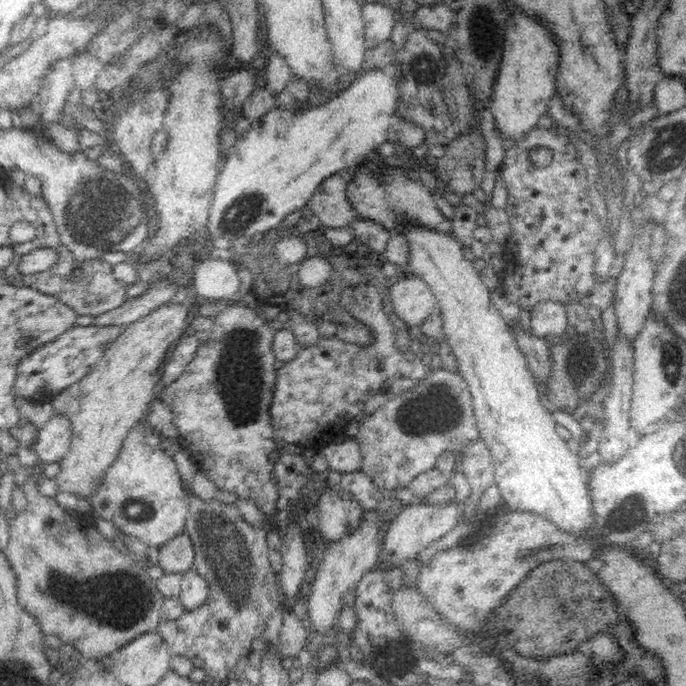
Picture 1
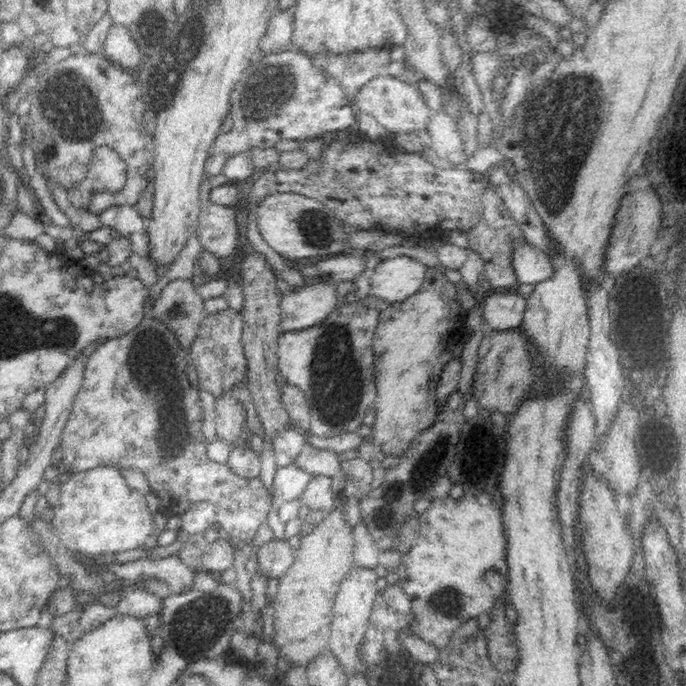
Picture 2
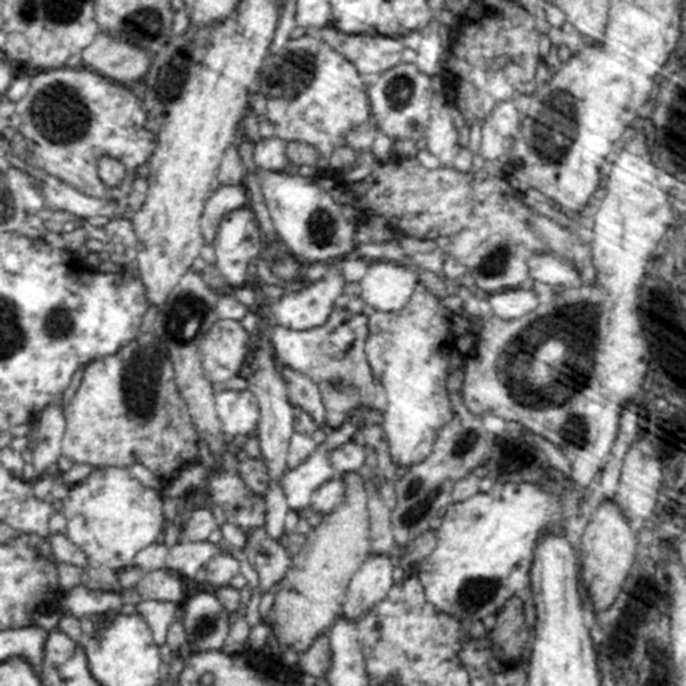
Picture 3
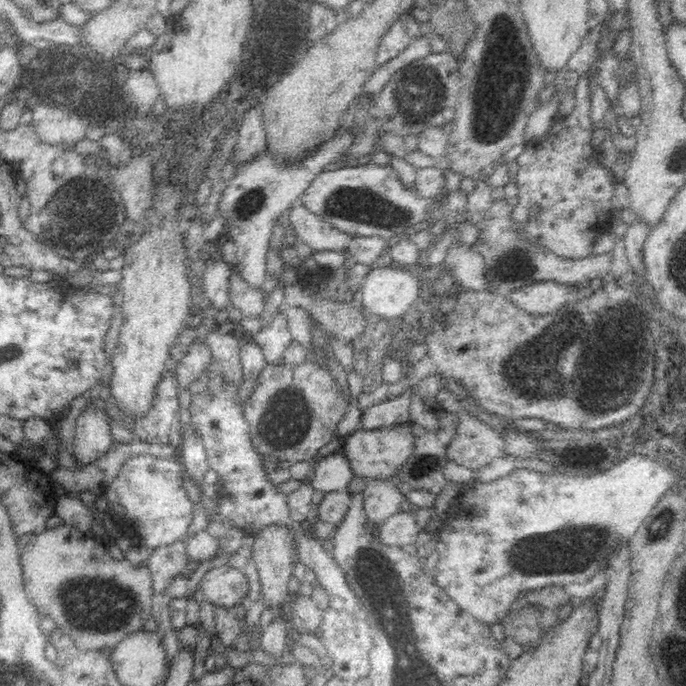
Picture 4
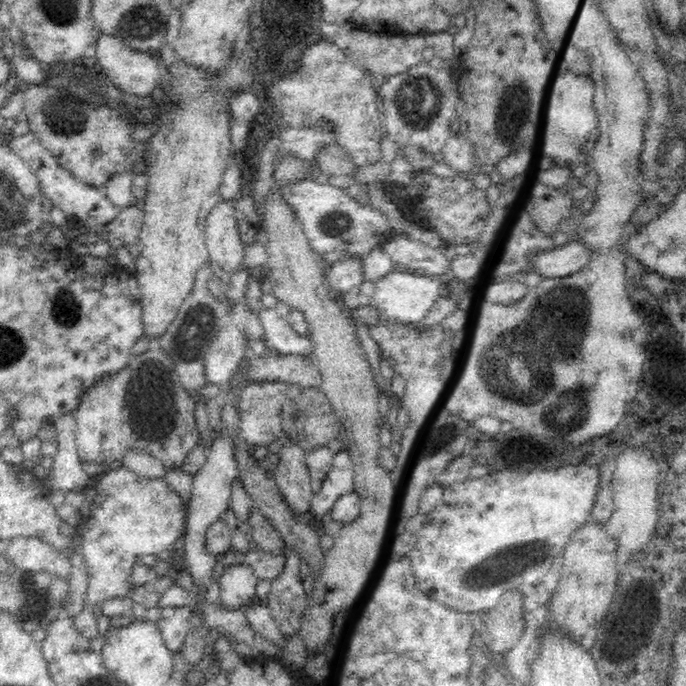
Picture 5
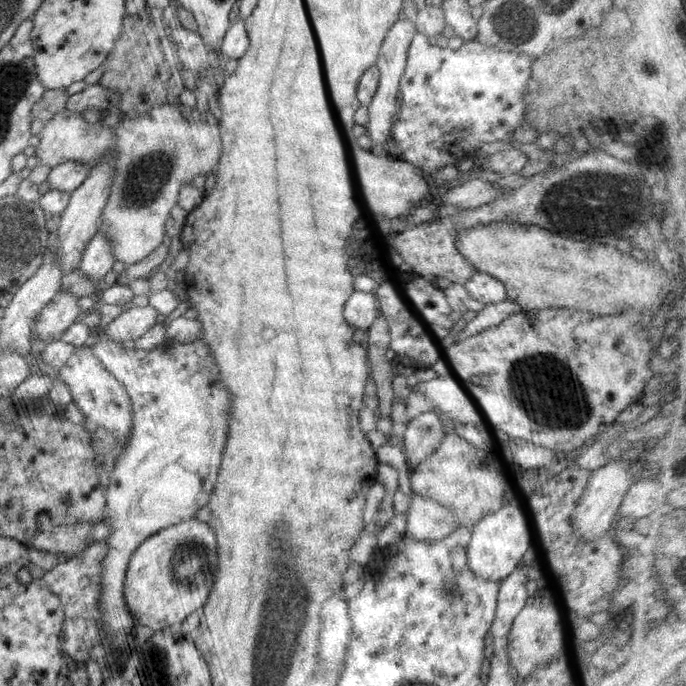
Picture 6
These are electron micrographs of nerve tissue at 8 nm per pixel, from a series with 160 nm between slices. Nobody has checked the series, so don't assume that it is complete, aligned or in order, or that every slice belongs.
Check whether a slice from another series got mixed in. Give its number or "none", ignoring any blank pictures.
6

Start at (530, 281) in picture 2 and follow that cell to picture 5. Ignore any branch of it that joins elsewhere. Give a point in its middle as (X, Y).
(574, 256)

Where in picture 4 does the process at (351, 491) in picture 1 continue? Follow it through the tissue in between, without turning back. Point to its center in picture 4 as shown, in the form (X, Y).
(429, 655)

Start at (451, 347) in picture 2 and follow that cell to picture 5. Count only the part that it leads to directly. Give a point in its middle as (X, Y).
(424, 359)

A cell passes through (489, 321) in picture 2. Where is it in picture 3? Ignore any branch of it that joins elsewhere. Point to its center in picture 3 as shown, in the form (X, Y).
(512, 305)

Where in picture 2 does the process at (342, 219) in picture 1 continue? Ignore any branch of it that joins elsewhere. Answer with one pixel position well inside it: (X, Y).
(308, 306)

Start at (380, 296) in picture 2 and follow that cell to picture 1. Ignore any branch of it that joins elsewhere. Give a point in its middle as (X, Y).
(413, 301)

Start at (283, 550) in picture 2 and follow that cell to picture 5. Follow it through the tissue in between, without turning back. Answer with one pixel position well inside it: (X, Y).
(265, 537)

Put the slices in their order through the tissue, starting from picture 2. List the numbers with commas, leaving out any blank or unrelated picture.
2, 3, 5, 4, 1

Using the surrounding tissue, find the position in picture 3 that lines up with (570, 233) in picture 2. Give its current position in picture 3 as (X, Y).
(569, 231)

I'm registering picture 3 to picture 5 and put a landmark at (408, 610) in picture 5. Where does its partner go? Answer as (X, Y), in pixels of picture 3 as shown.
(426, 616)

